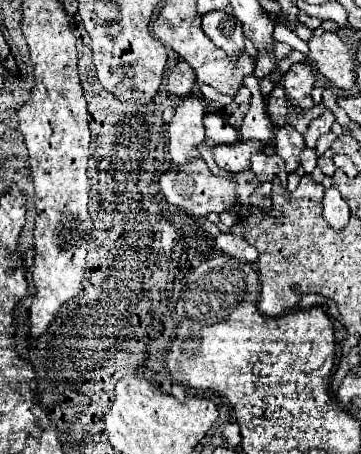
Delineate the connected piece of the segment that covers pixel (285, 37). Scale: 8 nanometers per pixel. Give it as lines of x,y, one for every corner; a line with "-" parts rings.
276,19
273,36
275,41
289,44
293,49
300,51
306,57
309,53
307,42
301,40
289,27

